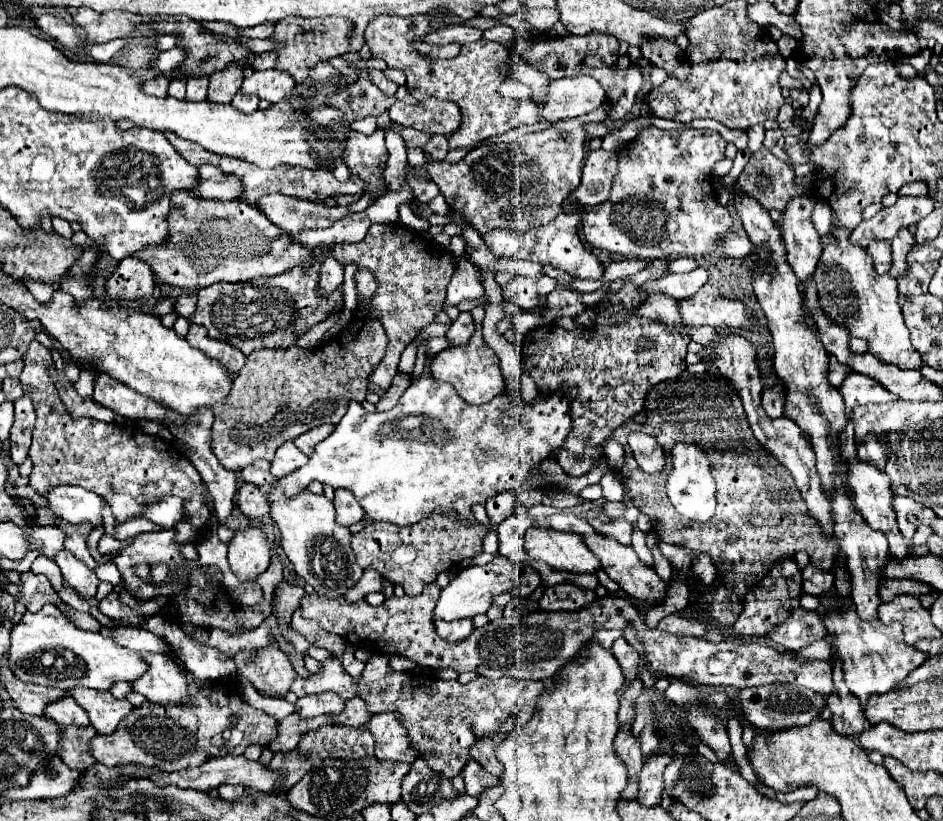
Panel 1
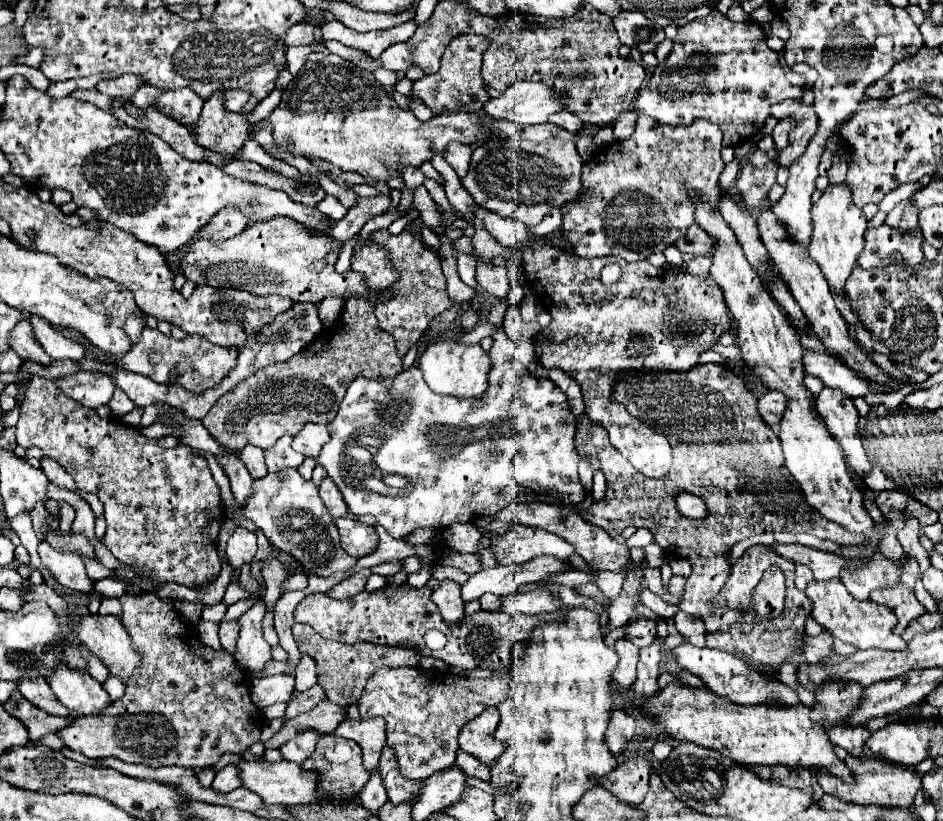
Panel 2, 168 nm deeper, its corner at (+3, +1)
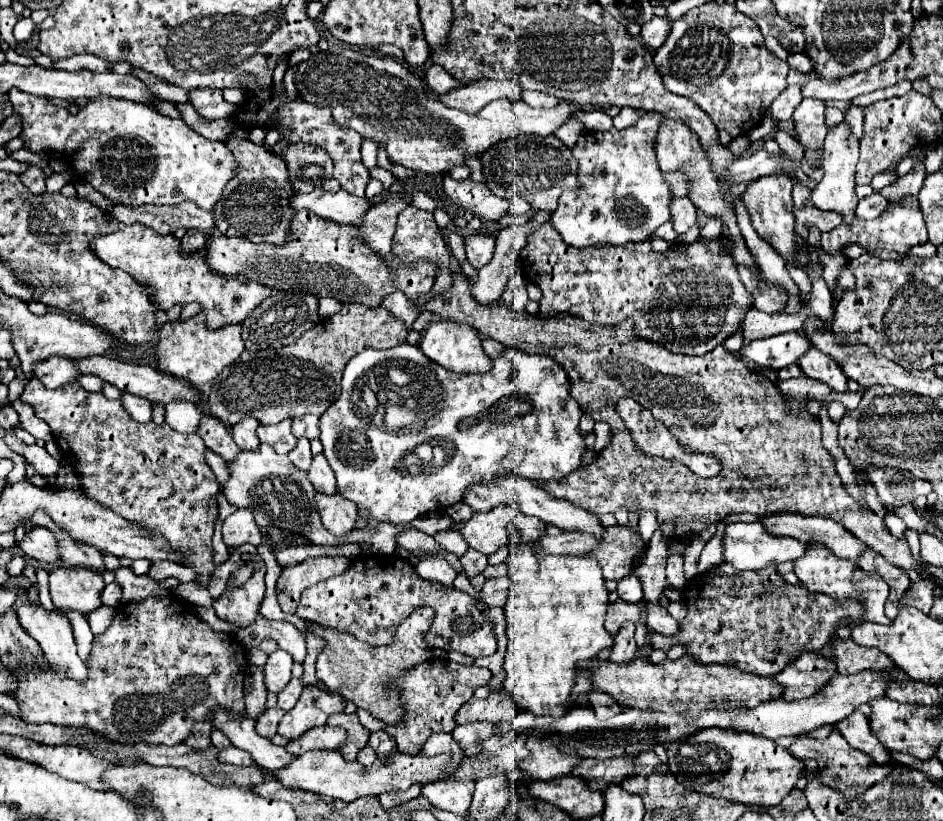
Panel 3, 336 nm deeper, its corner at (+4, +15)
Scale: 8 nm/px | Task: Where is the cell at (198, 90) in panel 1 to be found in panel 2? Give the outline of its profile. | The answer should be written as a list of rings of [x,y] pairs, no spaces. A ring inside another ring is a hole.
[[[188,88],[170,90],[156,98],[158,110],[162,110],[170,118],[176,118],[176,122],[184,120],[184,124],[188,126],[198,120],[202,106],[204,106],[204,100],[194,90],[188,90]]]

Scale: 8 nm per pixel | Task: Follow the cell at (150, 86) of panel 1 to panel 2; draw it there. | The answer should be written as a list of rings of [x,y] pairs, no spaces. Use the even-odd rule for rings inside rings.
[[[128,74],[128,76],[118,76],[118,78],[108,78],[108,80],[100,80],[96,84],[96,90],[108,94],[108,96],[120,96],[120,98],[130,98],[138,86],[140,86],[140,78]]]

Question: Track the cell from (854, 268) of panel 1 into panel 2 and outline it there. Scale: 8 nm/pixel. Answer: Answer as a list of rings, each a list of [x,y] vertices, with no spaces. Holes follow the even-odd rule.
[[[846,182],[830,184],[824,190],[822,198],[812,206],[812,224],[814,230],[808,250],[812,258],[818,262],[828,284],[834,286],[838,292],[842,292],[842,296],[846,298],[842,288],[852,268],[856,268],[860,252],[864,250],[864,230],[866,230],[866,216],[858,206],[852,204],[852,192]]]

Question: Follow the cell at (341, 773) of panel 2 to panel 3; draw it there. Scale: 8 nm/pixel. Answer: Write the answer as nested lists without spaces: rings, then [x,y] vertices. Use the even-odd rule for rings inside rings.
[[[319,726],[319,728],[311,728],[307,730],[299,740],[291,740],[285,748],[287,752],[307,752],[307,750],[315,750],[315,748],[323,748],[323,750],[339,750],[345,744],[347,732],[343,728],[337,726]]]

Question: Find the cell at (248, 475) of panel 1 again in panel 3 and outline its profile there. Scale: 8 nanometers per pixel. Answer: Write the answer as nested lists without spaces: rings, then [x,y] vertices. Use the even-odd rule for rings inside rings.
[[[245,418],[243,422],[239,422],[239,424],[235,424],[231,428],[231,436],[235,438],[235,442],[243,450],[257,450],[259,444],[261,444],[259,438],[257,438],[257,434],[255,434],[257,426],[259,426],[259,422],[255,418]]]

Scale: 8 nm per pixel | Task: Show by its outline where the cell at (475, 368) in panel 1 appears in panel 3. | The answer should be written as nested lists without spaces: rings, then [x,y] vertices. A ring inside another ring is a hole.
[[[437,320],[431,322],[429,328],[423,332],[423,338],[419,342],[419,348],[423,350],[423,354],[433,360],[435,364],[457,372],[457,374],[483,374],[491,370],[491,360],[487,358],[483,346],[481,346],[481,338],[479,332],[467,324],[457,324],[457,322],[447,322],[447,320]]]

